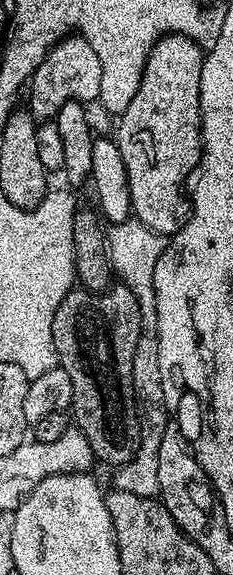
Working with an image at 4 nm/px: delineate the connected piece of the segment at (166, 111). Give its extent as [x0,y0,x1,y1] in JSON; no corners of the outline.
[115,33,203,235]

